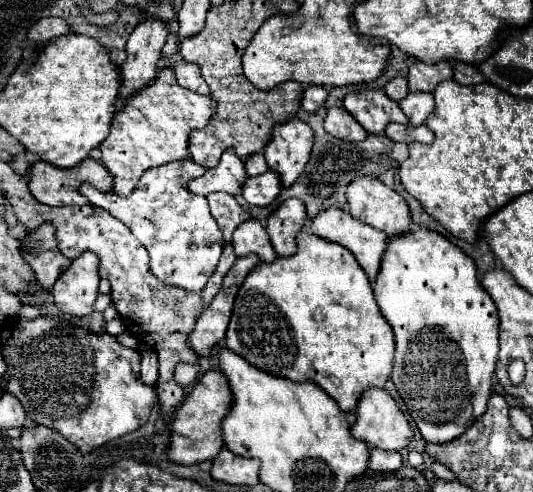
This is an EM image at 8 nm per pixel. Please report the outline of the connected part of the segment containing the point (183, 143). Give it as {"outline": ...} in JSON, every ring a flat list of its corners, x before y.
{"outline":[[172,67,158,69,156,79,152,83,148,83,148,87,140,89,138,93,132,93,130,97,124,97,122,101,124,101,122,107,114,113,110,135,100,143,100,151,102,151,100,163,114,177,114,187,112,189,118,195,128,195,136,187,136,181,140,179,140,175,146,169,188,157,188,151,186,151,186,147,188,147,188,133,192,129,204,127,208,123,208,119,212,117,212,113,216,111,216,101,210,95,198,95,198,93,178,85]]}

